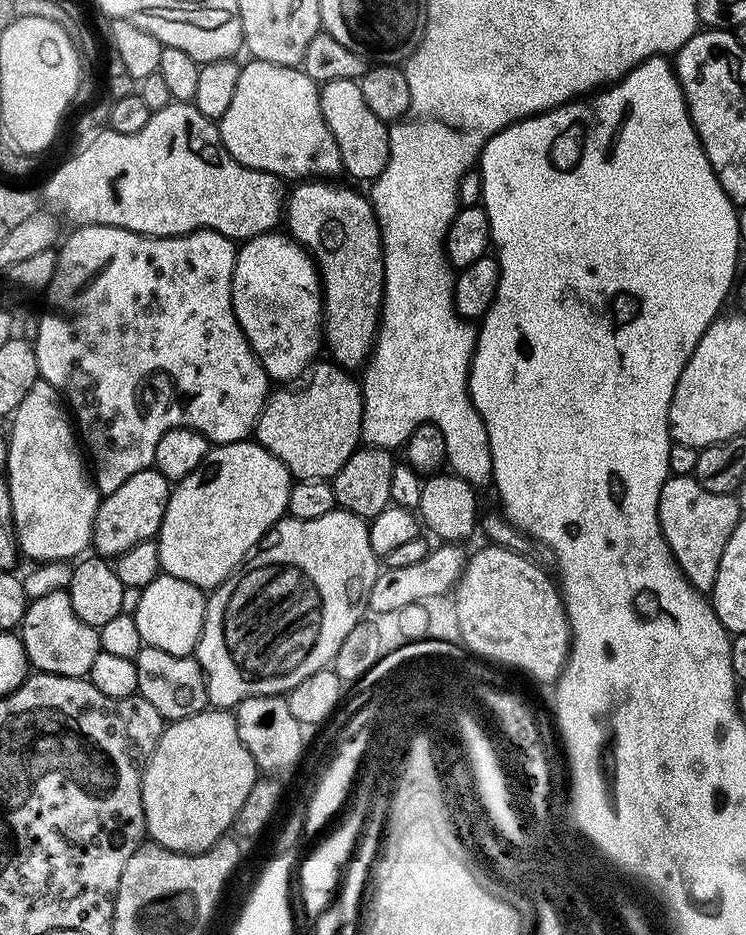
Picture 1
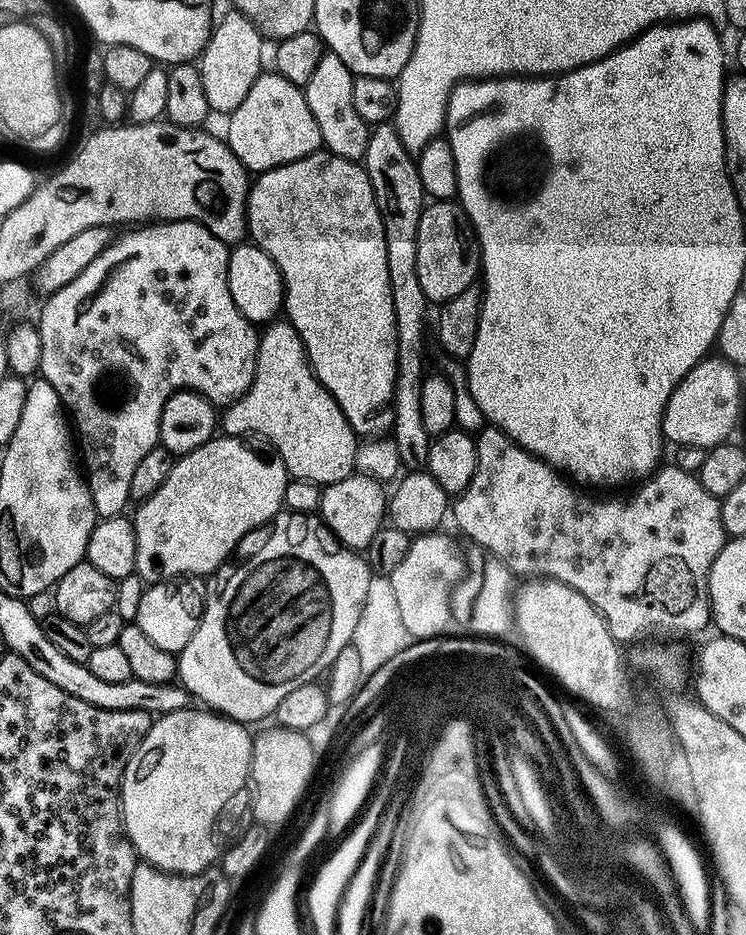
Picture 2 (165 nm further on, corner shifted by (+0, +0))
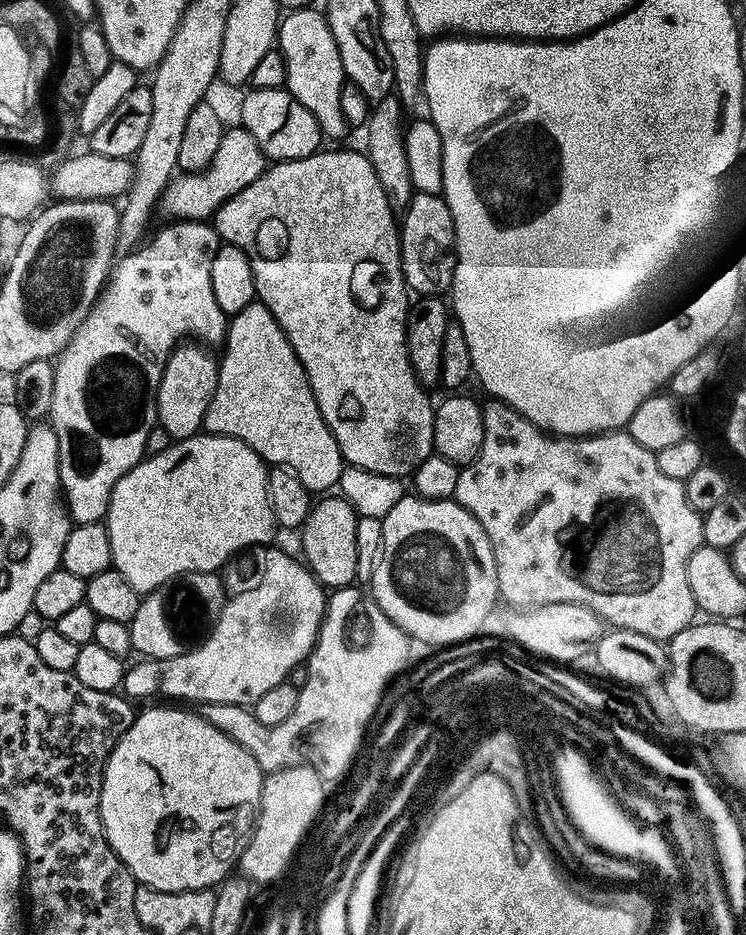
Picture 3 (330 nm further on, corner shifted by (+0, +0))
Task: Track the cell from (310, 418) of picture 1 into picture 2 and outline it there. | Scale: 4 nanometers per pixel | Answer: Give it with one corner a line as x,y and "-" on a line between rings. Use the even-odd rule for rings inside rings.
287,319
271,321
259,337
254,382
223,409
223,435
244,438
247,432
253,432
269,440
271,451
279,456
293,480
309,480
321,486
342,482
356,468
356,431
313,374
304,343

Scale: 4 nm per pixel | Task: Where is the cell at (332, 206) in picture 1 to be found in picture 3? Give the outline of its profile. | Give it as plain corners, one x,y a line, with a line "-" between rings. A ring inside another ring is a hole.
318,150
312,156
301,160
281,160
265,167
264,172
246,190
234,194
214,217
214,227
217,236
226,244
233,244
248,255
248,261
254,274
256,300
274,314
278,326
288,335
294,354
302,362
304,373
312,387
314,398
318,402
318,410
326,422
326,426
334,434
341,454
351,467
370,470
383,476
411,477
428,456
433,455
434,449
434,400
427,396
425,385
414,374
412,363
408,357
406,330
408,329
408,314
410,311
410,289
404,281
404,267
400,257
400,230
397,217
394,215
386,193
379,182
374,166
363,151
359,152
324,152

